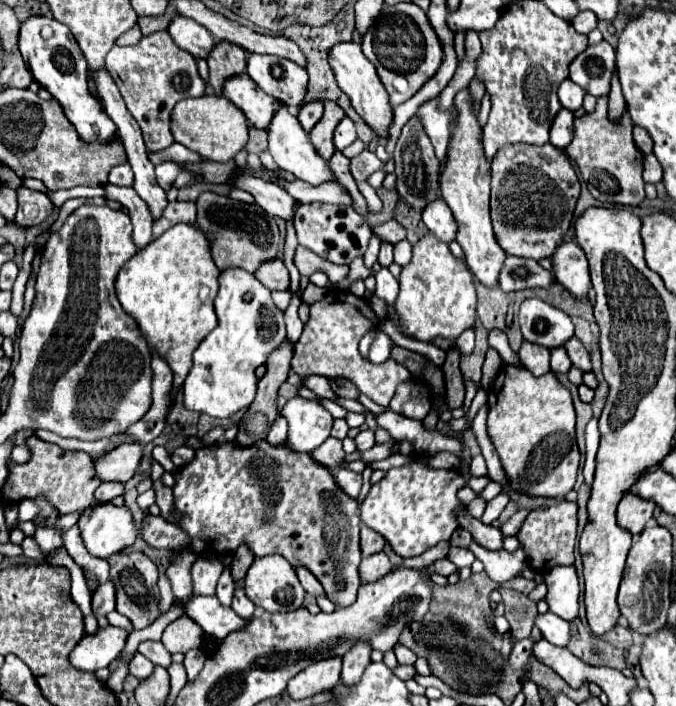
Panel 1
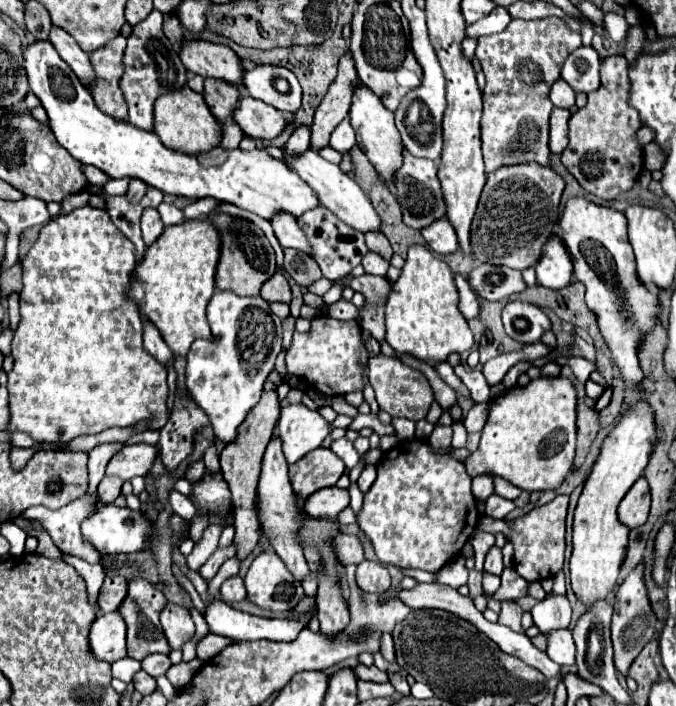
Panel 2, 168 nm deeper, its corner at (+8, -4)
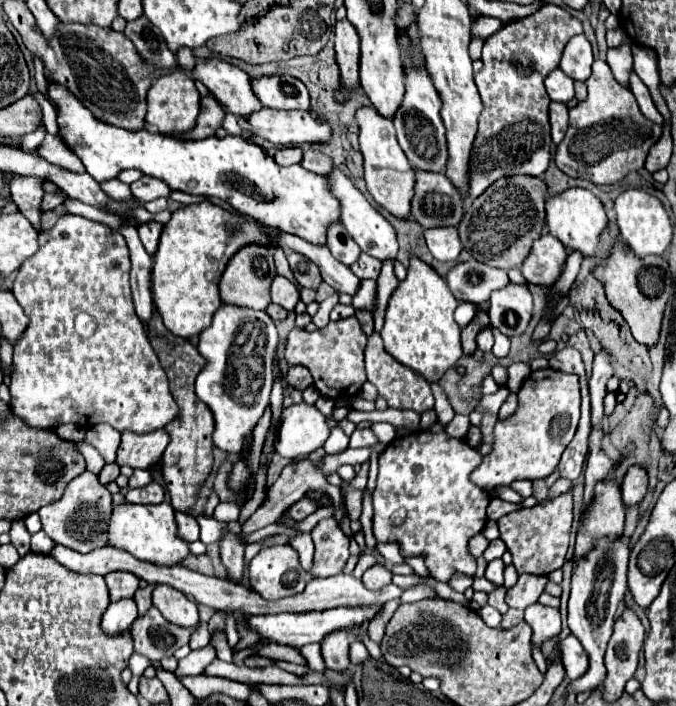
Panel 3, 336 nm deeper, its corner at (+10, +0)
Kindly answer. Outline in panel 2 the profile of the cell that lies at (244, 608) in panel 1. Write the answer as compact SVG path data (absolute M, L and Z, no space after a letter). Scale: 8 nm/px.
M234 575L226 579L220 587L220 593L226 601L242 601L246 599L246 589L244 589L244 579L240 575Z

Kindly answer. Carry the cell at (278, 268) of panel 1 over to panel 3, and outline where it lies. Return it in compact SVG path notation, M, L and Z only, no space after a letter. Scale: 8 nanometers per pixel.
M276 275L274 281L272 281L272 287L270 287L270 295L272 295L272 303L278 303L282 305L286 311L292 311L300 299L296 287L292 281L288 281L286 277L282 275Z

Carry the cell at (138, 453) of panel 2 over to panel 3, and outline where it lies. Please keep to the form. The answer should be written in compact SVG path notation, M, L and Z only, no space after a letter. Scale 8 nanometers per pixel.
M164 429L138 435L138 433L122 433L122 443L118 447L118 457L116 463L128 465L132 469L150 469L156 465L170 443L168 433Z

